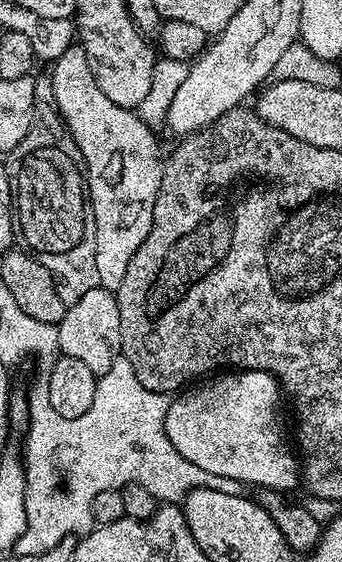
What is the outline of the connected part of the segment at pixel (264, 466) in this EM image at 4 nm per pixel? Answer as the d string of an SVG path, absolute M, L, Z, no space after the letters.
M268 371L224 373L211 381L181 390L169 402L164 432L171 437L172 444L186 457L186 461L198 465L198 469L206 469L206 473L245 485L253 483L256 489L288 493L298 483L298 455L289 436L288 439L284 436L284 423L280 420L280 395L280 384Z

